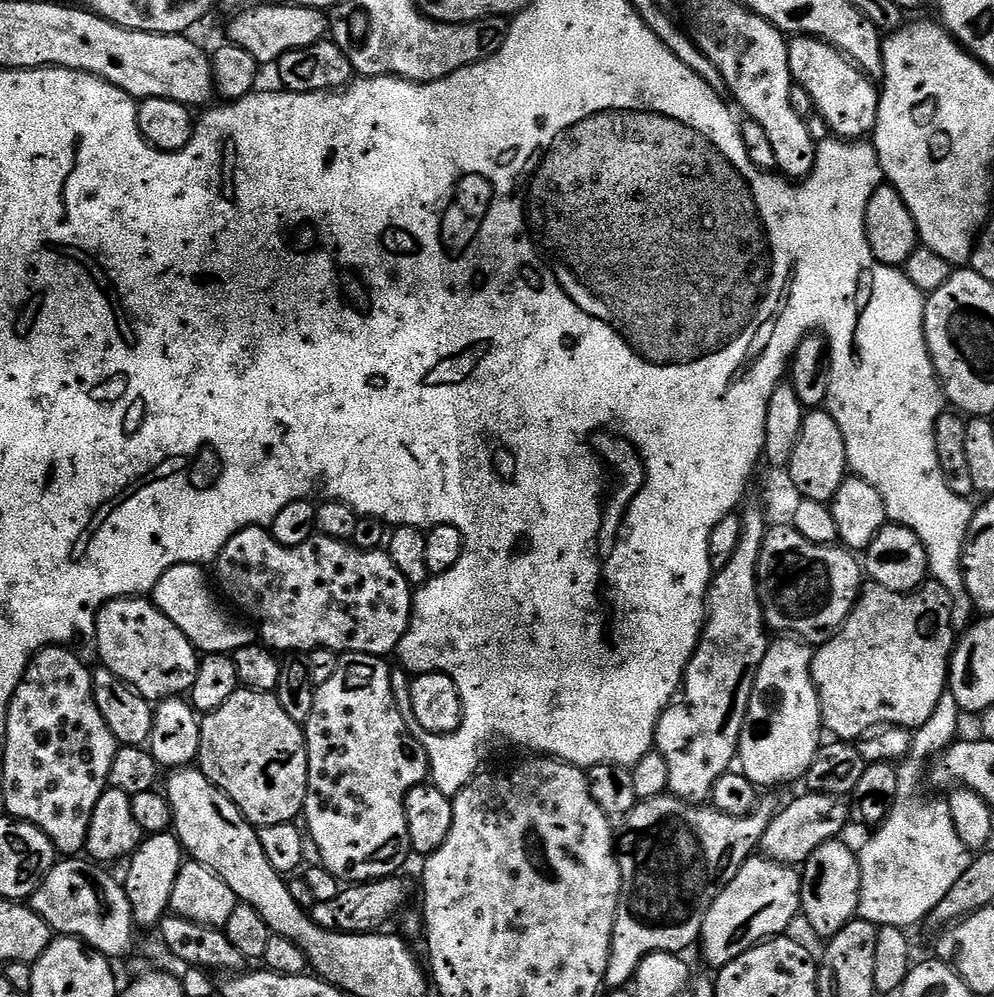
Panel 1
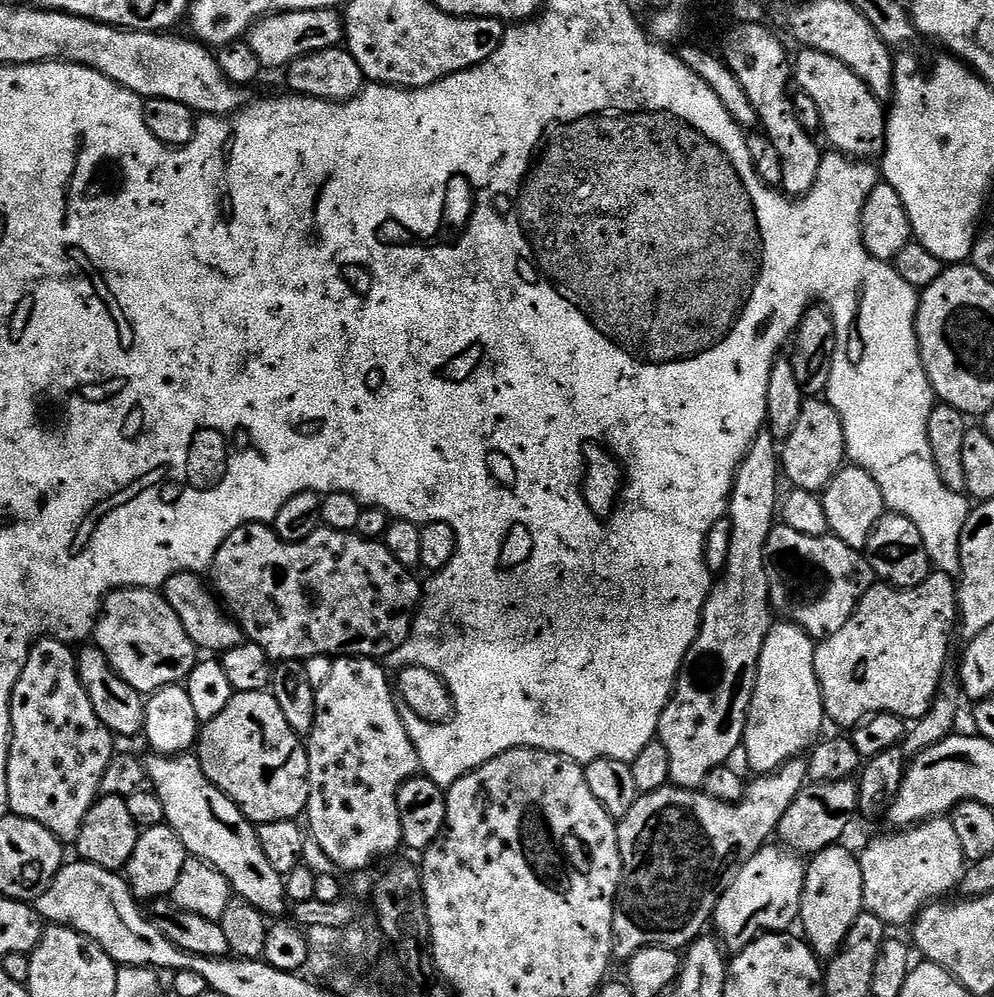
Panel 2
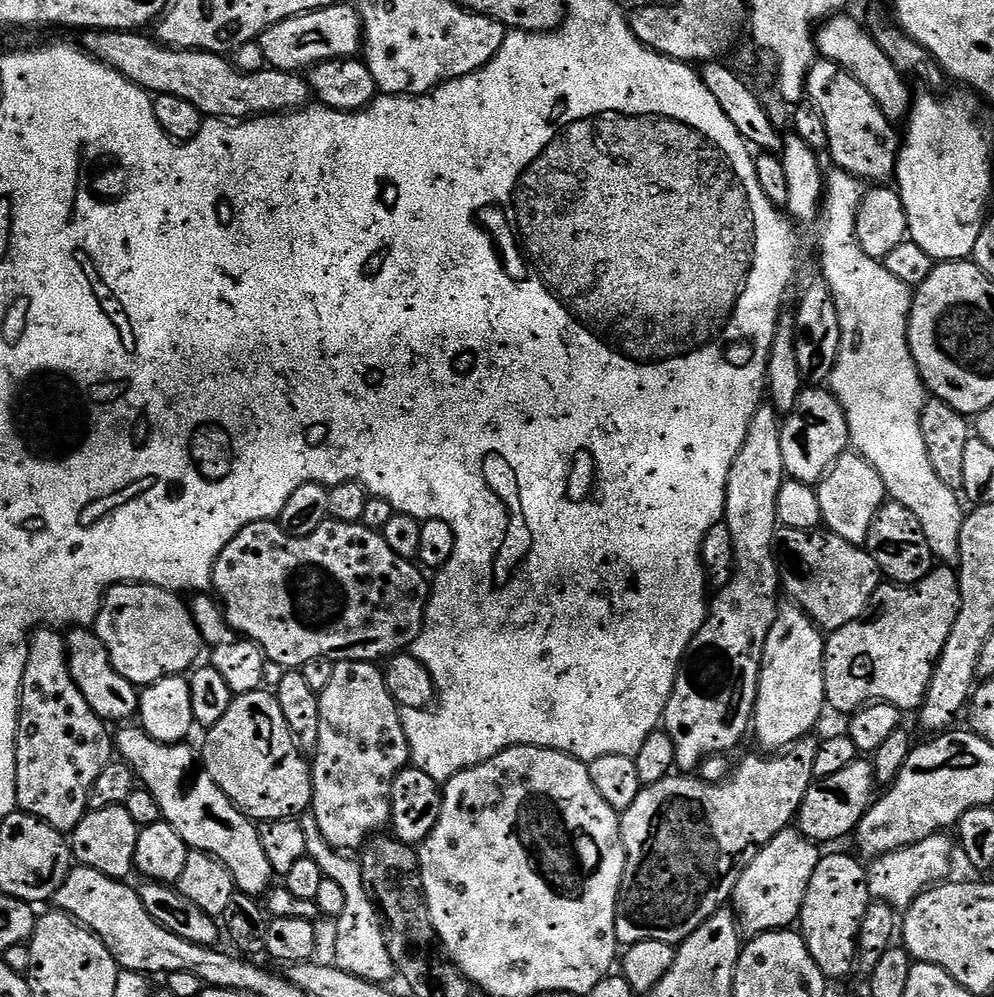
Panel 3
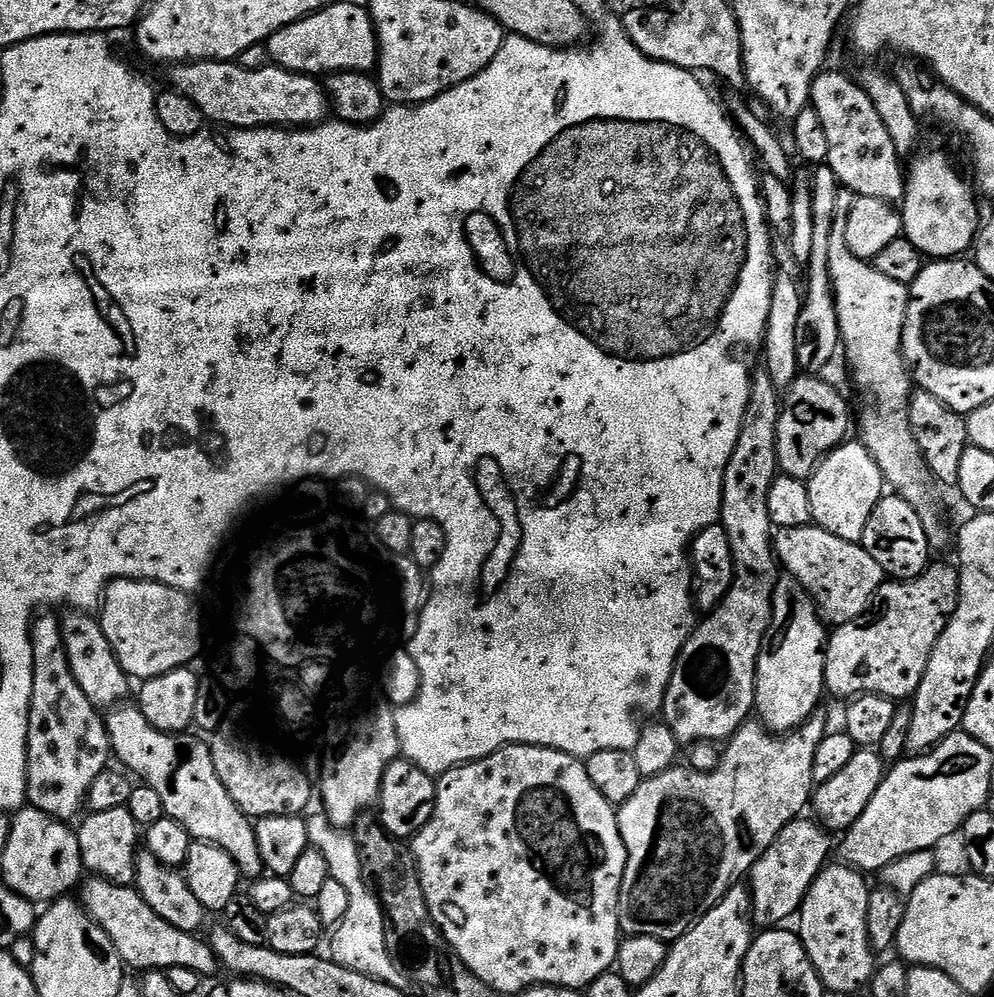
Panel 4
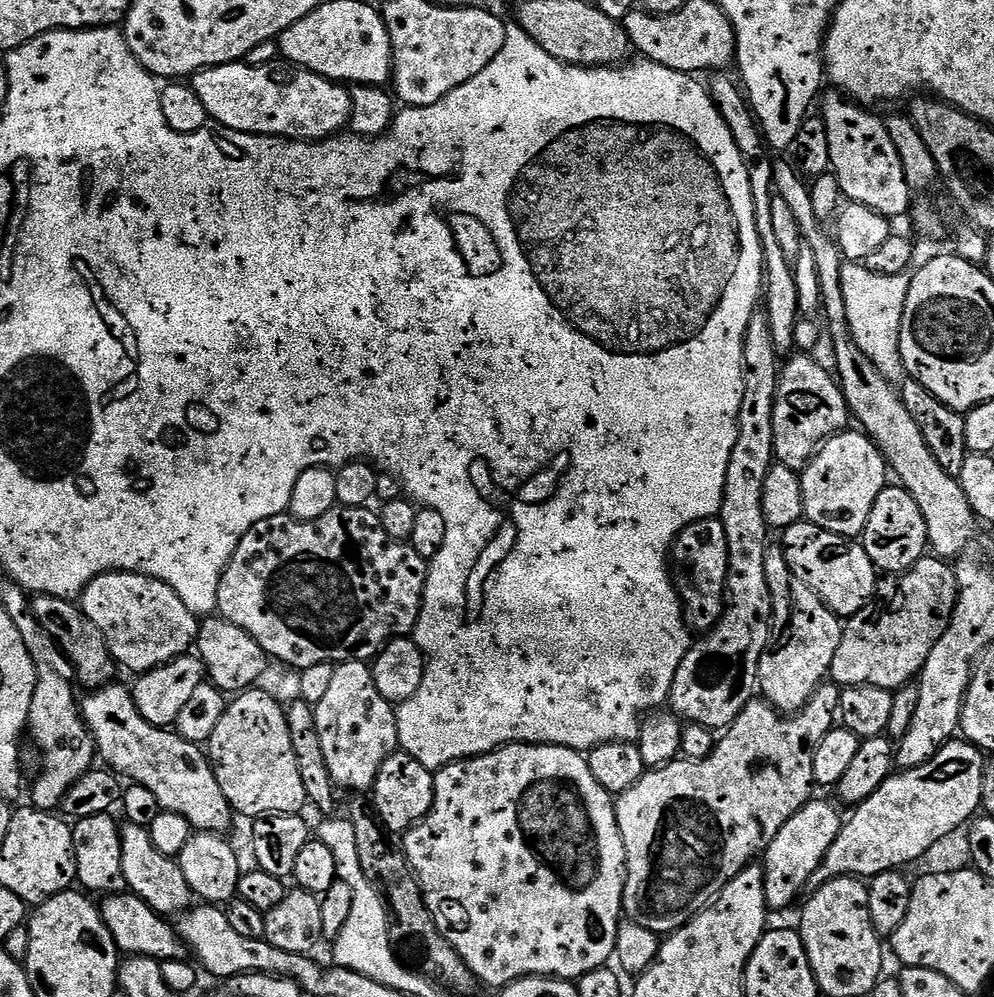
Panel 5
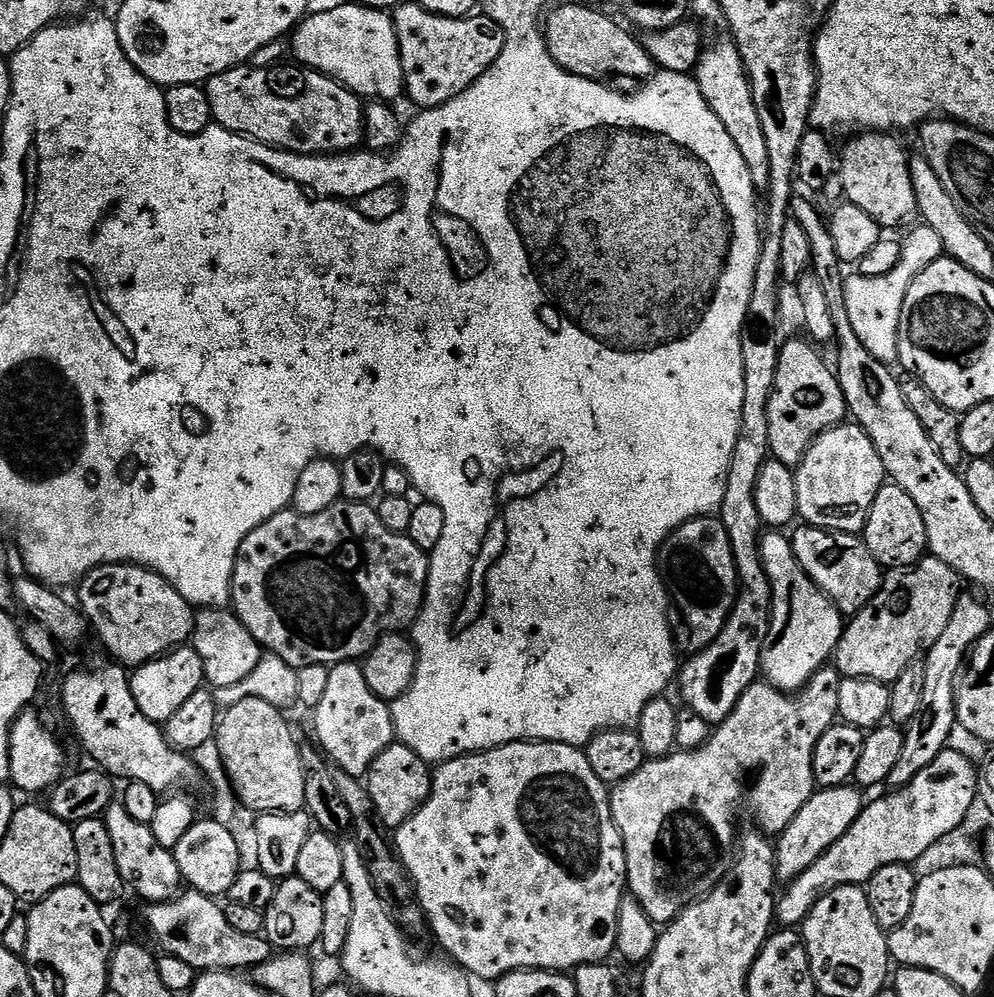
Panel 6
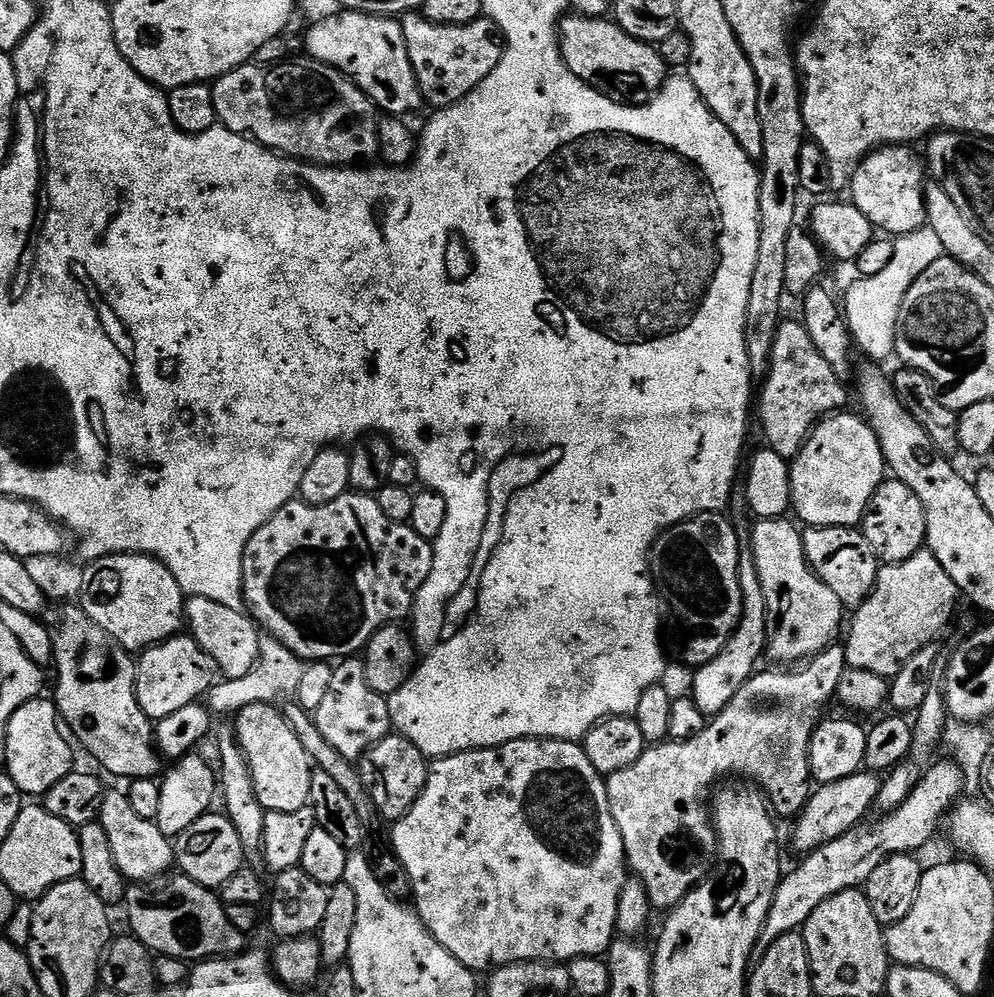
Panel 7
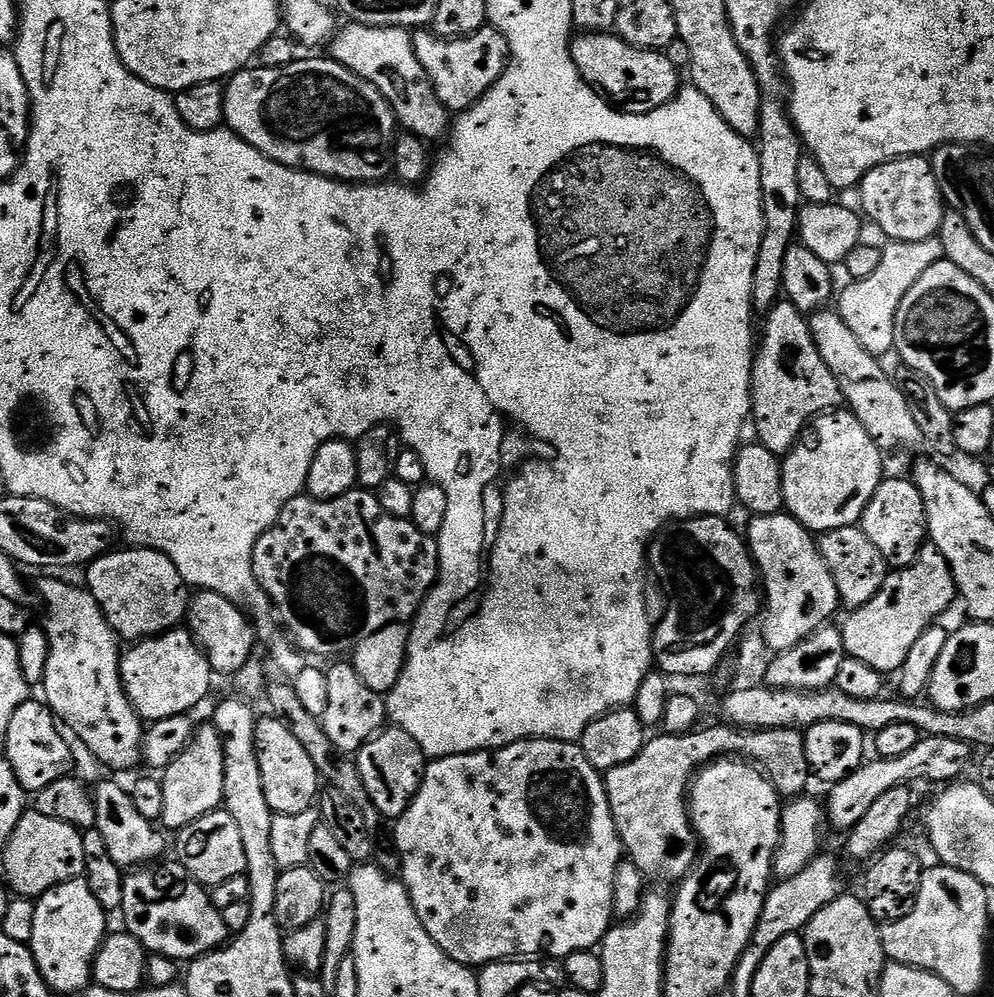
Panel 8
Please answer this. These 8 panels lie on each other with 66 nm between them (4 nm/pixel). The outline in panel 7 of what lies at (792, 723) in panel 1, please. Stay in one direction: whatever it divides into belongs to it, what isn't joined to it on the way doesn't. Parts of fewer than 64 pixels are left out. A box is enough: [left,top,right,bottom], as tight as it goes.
[750,518,846,666]

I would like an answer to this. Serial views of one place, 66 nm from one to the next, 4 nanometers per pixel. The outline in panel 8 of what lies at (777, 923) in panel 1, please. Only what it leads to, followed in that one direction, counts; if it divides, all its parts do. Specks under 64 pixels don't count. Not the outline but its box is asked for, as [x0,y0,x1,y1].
[826,736,973,830]

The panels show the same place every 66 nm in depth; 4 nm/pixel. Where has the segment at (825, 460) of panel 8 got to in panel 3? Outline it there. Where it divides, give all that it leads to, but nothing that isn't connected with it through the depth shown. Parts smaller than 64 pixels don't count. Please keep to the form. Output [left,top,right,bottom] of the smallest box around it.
[816,454,886,545]

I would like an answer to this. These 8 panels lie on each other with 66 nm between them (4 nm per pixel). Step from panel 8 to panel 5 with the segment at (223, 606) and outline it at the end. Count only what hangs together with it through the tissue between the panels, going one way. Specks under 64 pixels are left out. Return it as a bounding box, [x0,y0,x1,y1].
[194,614,270,694]

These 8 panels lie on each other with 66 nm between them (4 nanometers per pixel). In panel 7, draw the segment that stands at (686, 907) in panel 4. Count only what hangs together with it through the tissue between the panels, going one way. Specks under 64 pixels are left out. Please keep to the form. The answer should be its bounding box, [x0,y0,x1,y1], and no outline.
[607,646,845,909]

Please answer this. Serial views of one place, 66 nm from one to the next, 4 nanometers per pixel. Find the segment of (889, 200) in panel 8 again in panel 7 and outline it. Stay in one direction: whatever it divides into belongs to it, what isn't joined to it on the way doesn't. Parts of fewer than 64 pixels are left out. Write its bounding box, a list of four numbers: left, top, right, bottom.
[850,146,928,238]

